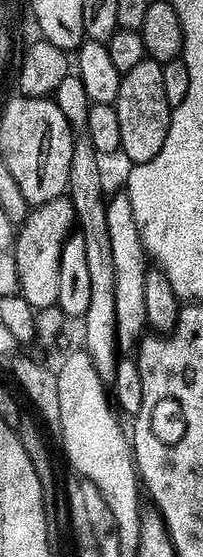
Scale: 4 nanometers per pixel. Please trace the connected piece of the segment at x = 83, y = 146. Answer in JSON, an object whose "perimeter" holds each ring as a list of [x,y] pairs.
{"perimeter":[[[75,72],[63,76],[59,88],[53,91],[52,101],[56,102],[59,112],[67,116],[76,137],[73,139],[71,152],[71,172],[67,197],[73,206],[76,229],[83,236],[87,248],[87,273],[91,279],[91,304],[83,319],[85,325],[85,343],[83,349],[91,356],[95,372],[99,372],[101,381],[112,384],[115,380],[115,368],[119,361],[119,343],[117,340],[117,321],[115,320],[115,266],[111,264],[111,238],[107,236],[107,193],[105,182],[101,179],[102,159],[97,149],[91,144],[87,132],[87,112],[91,105],[83,80]]]}

